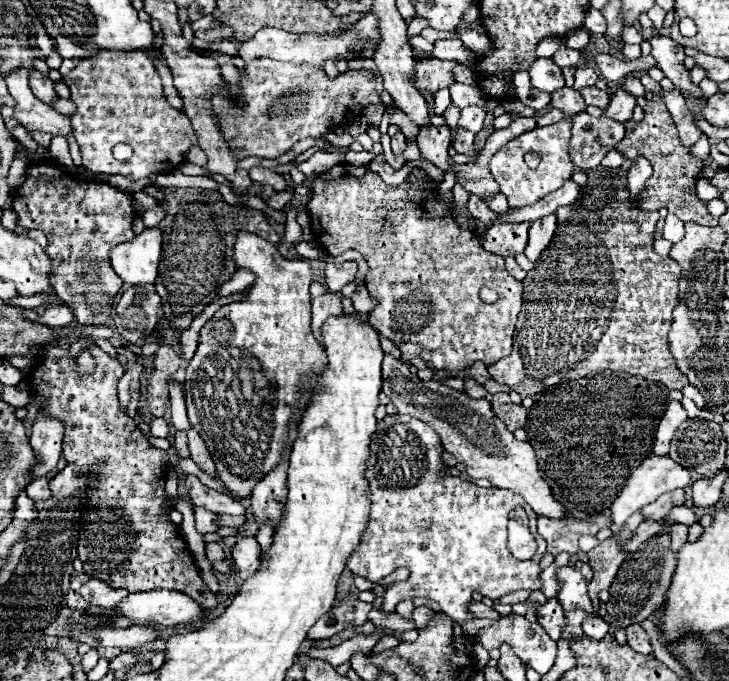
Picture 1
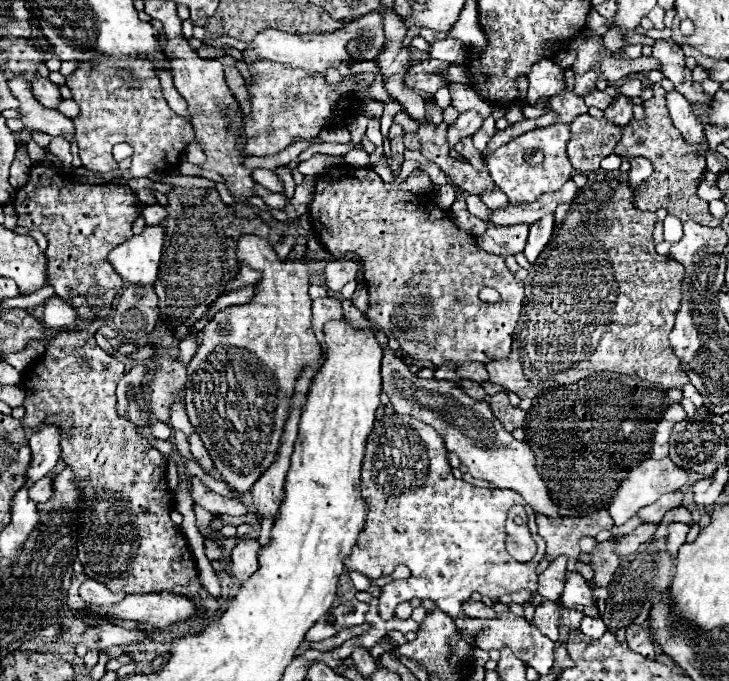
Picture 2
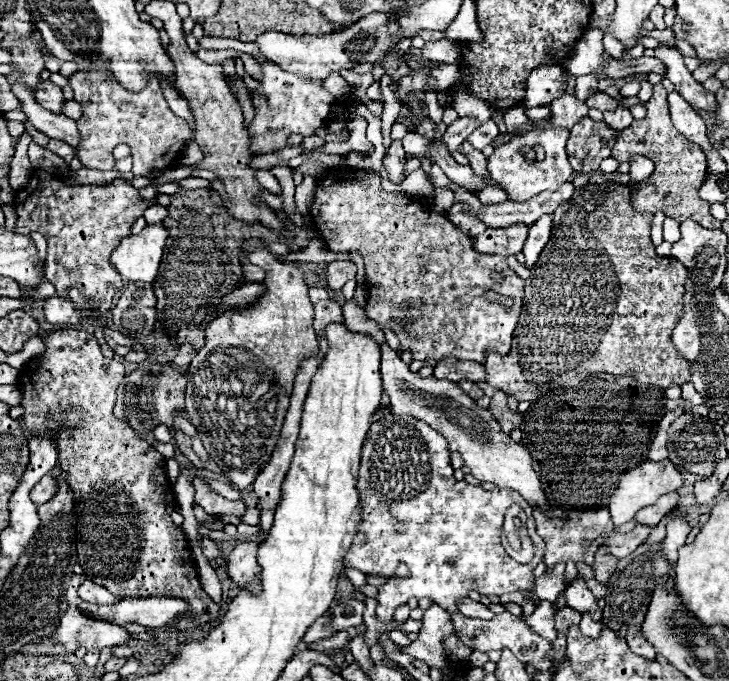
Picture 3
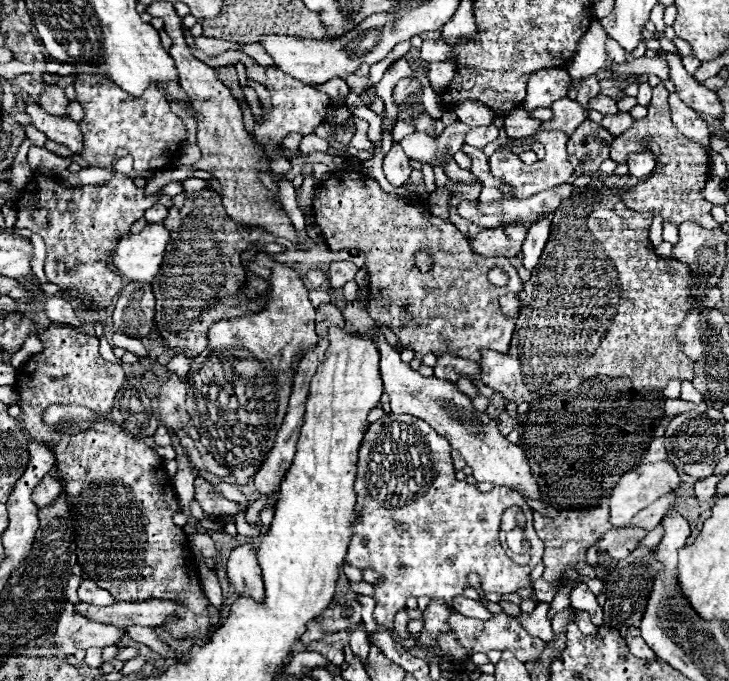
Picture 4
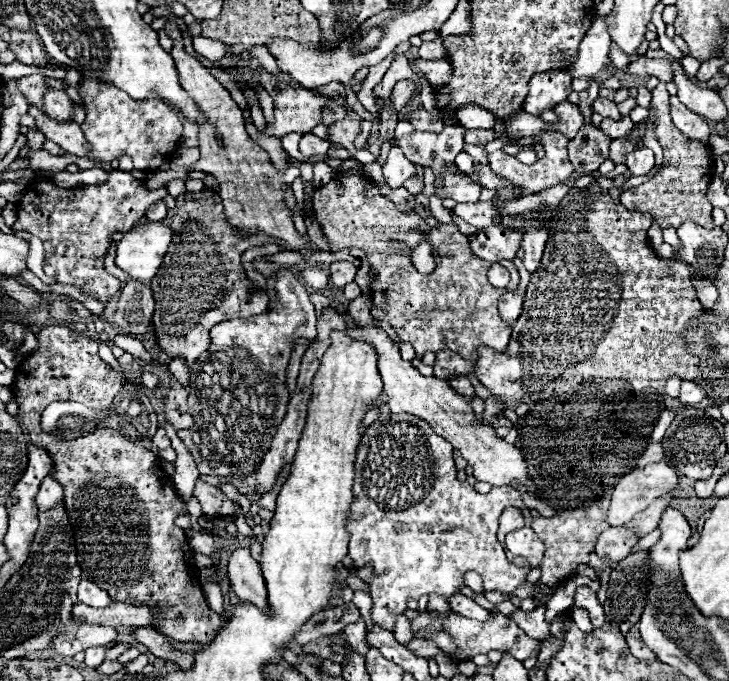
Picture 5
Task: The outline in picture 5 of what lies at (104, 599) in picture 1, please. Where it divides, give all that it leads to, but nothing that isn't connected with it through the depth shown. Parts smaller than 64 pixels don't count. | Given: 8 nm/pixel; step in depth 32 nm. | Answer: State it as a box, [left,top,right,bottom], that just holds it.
[78,580,112,608]

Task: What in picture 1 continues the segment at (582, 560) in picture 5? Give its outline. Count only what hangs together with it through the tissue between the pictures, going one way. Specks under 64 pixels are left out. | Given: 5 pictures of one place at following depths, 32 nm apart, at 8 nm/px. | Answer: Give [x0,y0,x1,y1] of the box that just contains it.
[537,514,612,556]

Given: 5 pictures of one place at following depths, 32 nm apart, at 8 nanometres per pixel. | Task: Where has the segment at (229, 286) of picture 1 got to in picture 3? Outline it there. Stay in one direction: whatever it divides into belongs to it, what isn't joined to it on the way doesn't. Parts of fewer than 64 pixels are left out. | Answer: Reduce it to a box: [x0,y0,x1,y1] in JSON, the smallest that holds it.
[242,264,266,282]

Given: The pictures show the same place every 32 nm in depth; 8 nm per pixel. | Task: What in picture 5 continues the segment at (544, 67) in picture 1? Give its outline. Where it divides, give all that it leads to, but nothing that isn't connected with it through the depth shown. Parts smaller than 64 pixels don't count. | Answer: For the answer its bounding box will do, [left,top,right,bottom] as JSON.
[524,70,572,116]

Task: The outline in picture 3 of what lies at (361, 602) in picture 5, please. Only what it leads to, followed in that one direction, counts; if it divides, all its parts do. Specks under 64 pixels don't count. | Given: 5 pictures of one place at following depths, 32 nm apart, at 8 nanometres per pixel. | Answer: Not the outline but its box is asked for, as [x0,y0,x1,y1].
[364,598,392,646]

